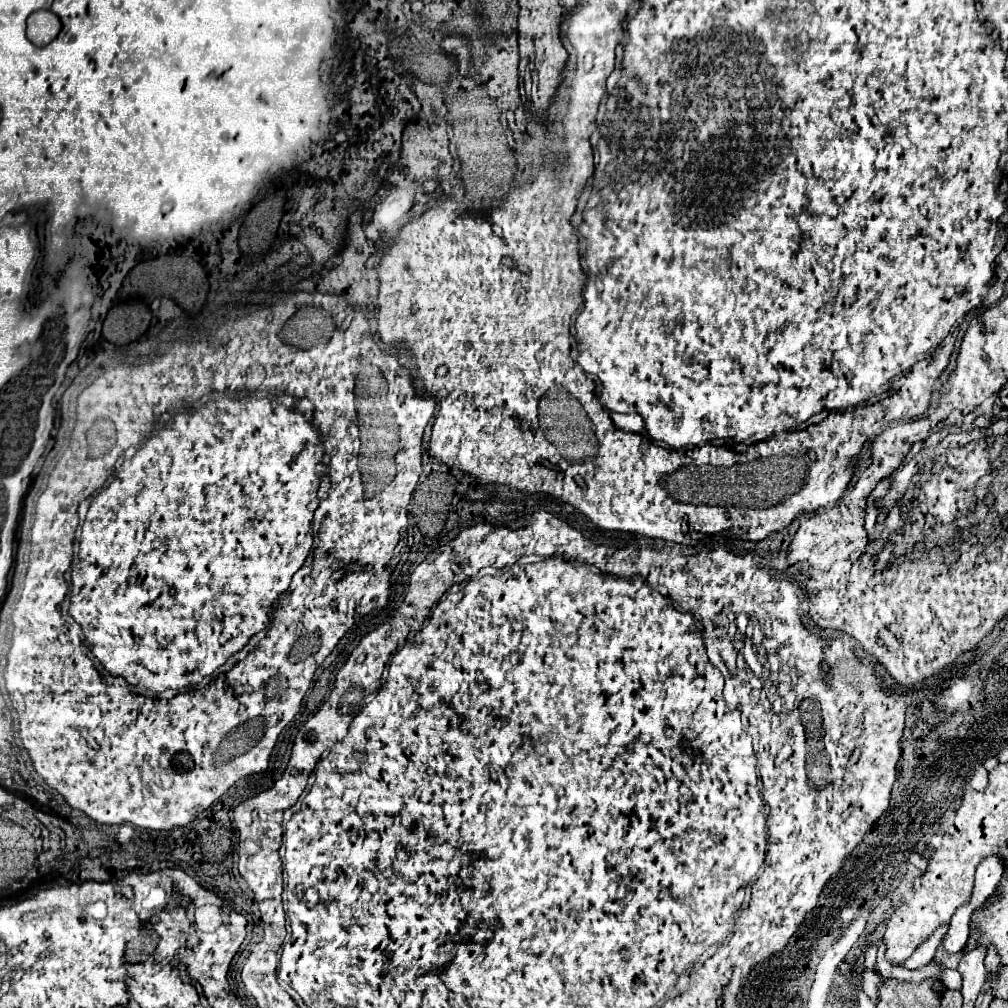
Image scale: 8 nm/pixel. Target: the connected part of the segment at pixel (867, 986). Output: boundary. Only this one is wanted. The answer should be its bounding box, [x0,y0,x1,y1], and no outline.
[862,969,880,1003]

